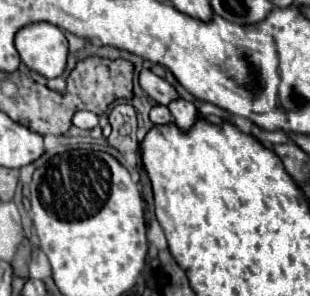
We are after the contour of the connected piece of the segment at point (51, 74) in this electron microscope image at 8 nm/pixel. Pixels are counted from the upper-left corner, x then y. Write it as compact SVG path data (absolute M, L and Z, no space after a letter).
M36 22L24 26L16 34L16 50L30 70L46 78L58 78L66 68L68 40L54 24Z

